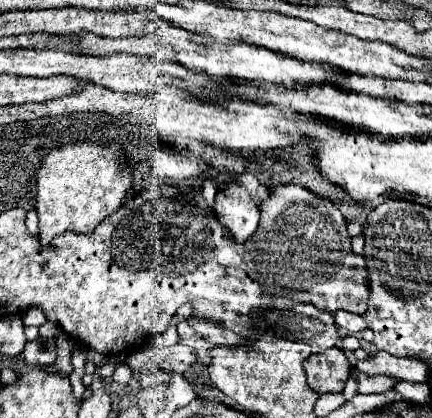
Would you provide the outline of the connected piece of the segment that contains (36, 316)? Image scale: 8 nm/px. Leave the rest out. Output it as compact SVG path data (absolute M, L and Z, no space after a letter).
M32 306L32 308L28 308L24 312L24 324L26 326L42 326L44 322L46 322L46 316L44 316L44 312L40 308Z

